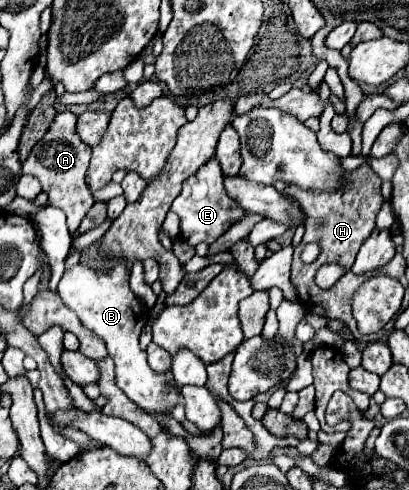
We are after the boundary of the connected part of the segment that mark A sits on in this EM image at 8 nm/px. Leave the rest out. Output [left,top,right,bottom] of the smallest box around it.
[21,111,95,235]

